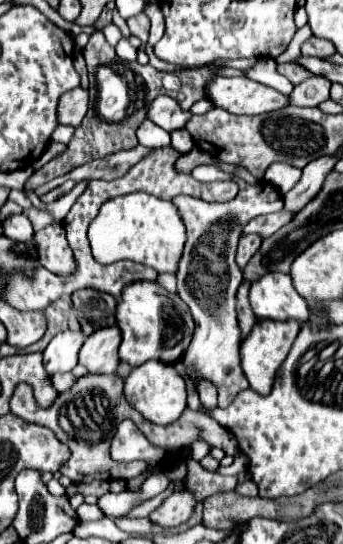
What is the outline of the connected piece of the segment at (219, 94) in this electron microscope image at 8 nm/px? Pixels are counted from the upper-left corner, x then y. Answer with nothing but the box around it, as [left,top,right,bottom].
[207,77,289,115]

